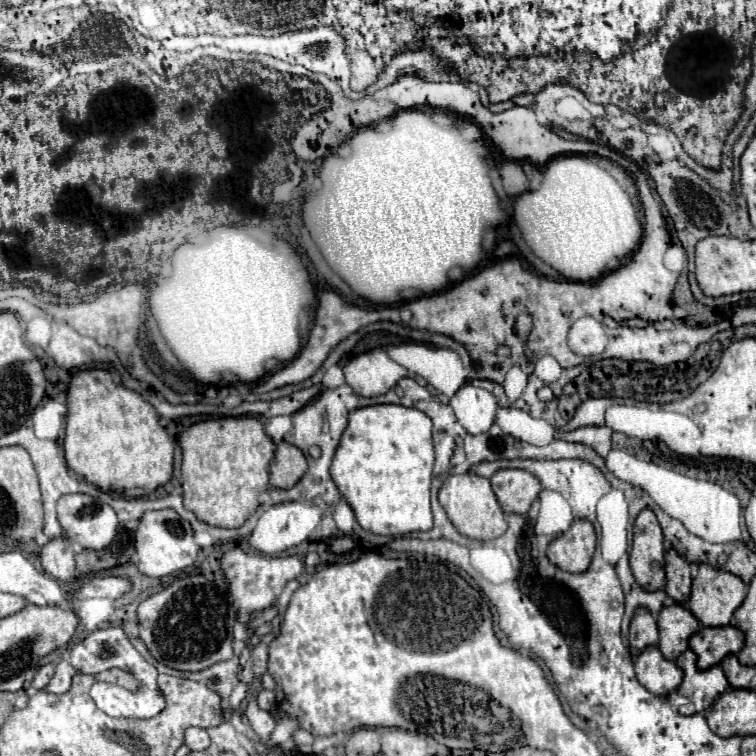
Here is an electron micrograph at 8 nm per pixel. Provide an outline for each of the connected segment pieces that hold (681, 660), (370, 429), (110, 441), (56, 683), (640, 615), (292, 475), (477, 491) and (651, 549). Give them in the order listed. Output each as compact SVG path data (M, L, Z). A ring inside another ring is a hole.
M686 650L682 656L678 656L676 664L680 664L680 670L684 672L684 680L678 686L678 696L688 698L686 706L678 706L678 712L684 716L704 712L712 706L712 700L720 696L720 692L726 692L728 680L720 666L714 666L710 670L698 670L696 668L696 654L692 650Z
M378 404L358 408L350 414L330 474L364 530L382 536L404 536L432 528L432 466L432 420L416 408Z
M86 370L72 376L64 450L70 470L86 482L122 496L146 496L172 480L174 442L160 426L156 410L140 394L114 384L106 370Z
M60 660L56 664L56 674L54 674L52 682L46 686L46 692L52 692L52 694L64 694L64 692L68 692L74 674L76 674L76 670L70 666L70 662Z
M646 608L636 610L636 616L630 624L628 642L634 652L642 652L644 648L658 646L658 626L654 616Z
M280 442L270 464L270 486L278 490L288 490L304 476L306 468L306 456L296 446Z
M466 472L460 476L448 476L438 492L438 502L442 504L442 508L446 510L450 522L454 524L454 528L472 540L494 540L498 536L502 536L508 528L506 524L506 516L490 488L490 480L476 476L474 472Z
M642 510L634 522L630 568L646 592L664 588L664 546L662 528L652 510Z

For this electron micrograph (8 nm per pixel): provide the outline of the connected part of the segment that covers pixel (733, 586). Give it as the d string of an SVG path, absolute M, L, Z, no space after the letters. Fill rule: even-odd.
M700 564L698 576L692 580L688 608L702 626L716 628L732 622L732 614L744 598L746 584L738 576Z

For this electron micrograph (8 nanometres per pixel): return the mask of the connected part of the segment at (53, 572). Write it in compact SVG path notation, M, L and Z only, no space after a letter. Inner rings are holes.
M68 538L50 540L40 552L40 564L52 578L60 582L72 582L76 578L72 542Z

